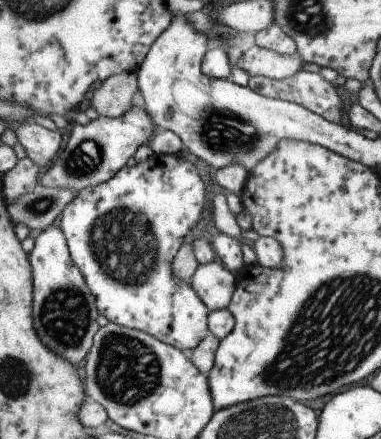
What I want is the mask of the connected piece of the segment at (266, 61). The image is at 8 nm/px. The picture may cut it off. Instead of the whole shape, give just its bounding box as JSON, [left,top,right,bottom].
[238,45,304,79]

